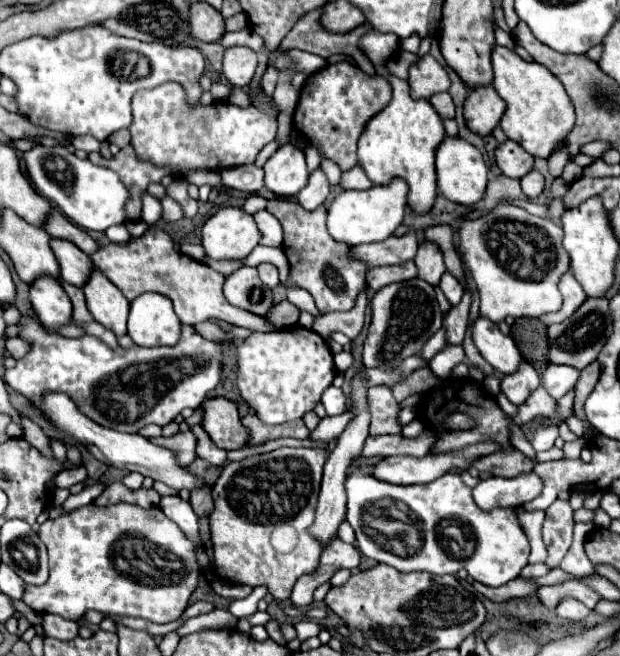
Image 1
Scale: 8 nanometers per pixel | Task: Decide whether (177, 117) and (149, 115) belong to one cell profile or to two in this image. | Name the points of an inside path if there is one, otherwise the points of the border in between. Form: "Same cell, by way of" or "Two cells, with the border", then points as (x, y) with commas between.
Same cell, by way of (149, 117)

